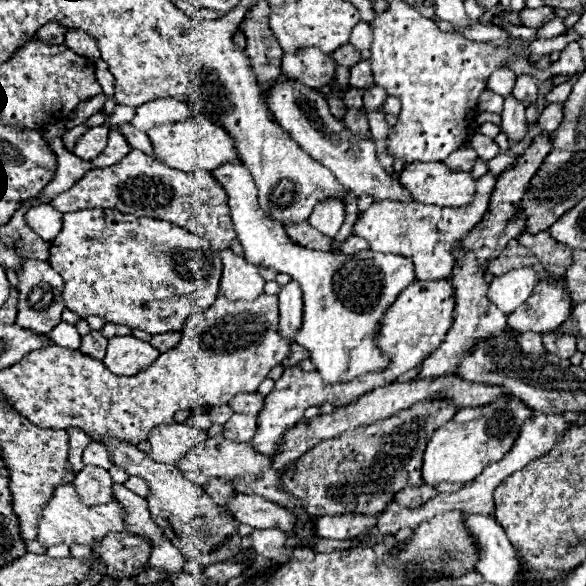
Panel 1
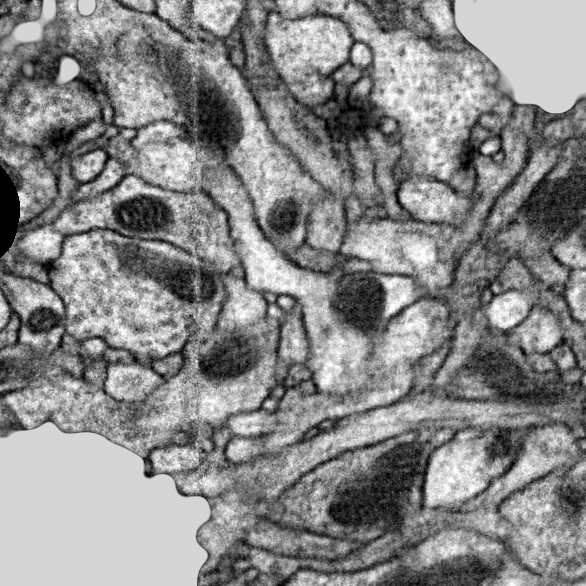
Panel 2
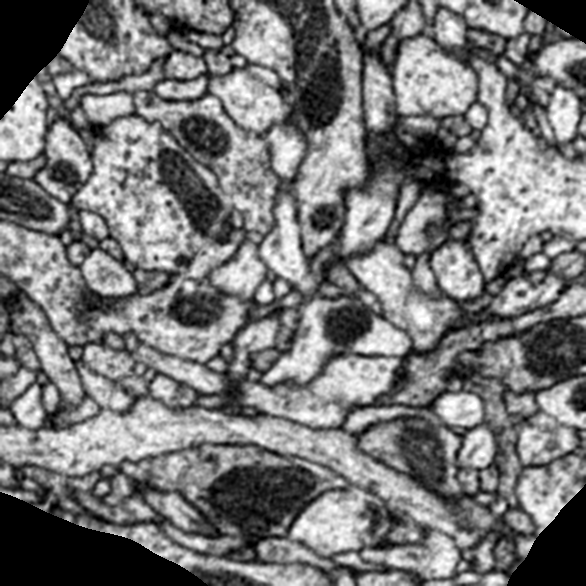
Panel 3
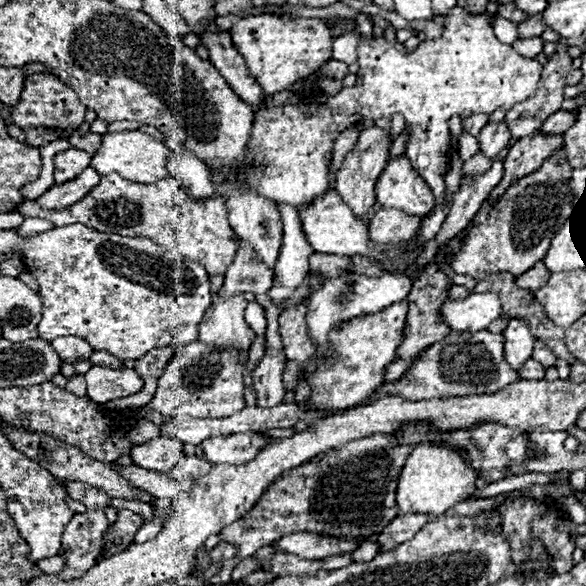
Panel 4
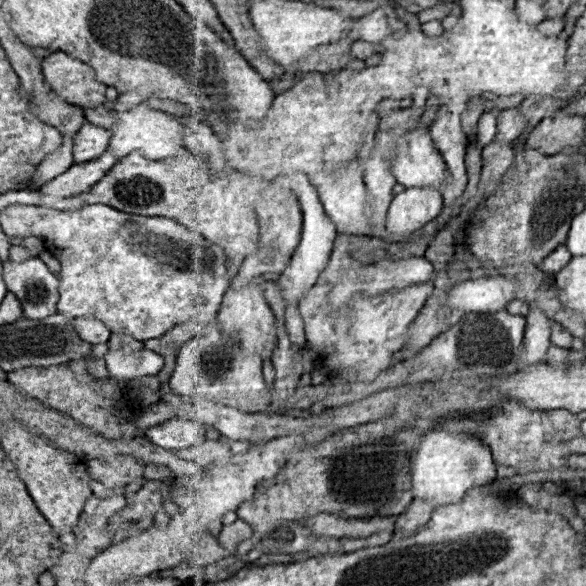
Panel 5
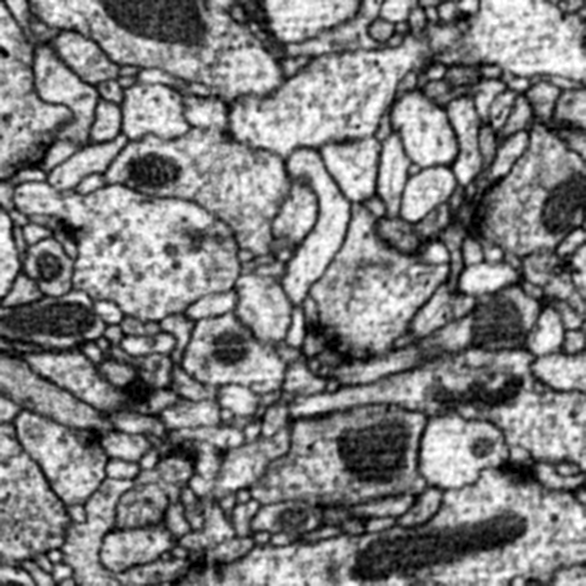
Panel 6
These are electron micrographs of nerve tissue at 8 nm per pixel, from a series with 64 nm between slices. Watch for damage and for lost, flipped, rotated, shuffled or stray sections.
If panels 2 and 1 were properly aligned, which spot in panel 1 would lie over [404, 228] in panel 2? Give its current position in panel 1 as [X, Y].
[405, 208]

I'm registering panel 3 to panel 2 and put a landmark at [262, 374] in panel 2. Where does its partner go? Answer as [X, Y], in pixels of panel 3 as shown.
[223, 336]

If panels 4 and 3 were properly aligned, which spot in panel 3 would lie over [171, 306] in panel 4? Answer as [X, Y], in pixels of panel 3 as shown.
[197, 242]

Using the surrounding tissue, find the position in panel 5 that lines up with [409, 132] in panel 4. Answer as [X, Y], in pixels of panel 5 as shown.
[430, 113]

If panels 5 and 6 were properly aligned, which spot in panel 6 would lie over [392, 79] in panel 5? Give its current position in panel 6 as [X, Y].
[407, 60]

